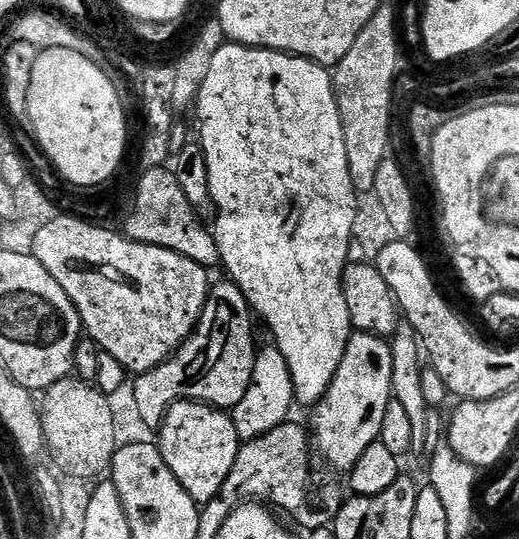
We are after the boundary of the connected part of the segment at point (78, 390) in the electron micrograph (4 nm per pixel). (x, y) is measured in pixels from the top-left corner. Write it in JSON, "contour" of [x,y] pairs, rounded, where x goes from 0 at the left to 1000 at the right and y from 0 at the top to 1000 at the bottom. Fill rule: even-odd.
{"contour":[[[131,696],[81,731],[79,772],[89,839],[94,848],[98,840],[100,852],[131,878],[131,887],[191,889],[212,872],[225,824],[224,781],[212,761],[208,731],[197,729],[181,712]]]}

